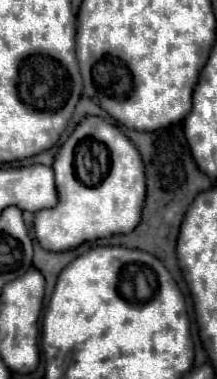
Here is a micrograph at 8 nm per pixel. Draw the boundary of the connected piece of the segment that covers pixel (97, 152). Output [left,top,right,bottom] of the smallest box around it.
[34,116,146,252]

